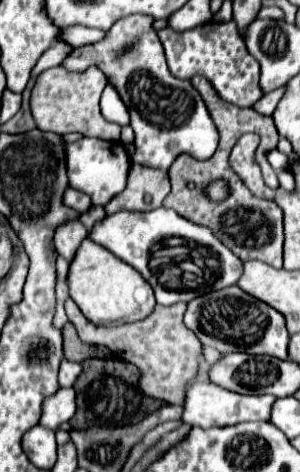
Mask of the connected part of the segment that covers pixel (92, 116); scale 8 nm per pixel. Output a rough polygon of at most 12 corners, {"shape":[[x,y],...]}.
{"shape":[[97,66],[41,72],[31,92],[37,128],[117,142],[99,98]]}

